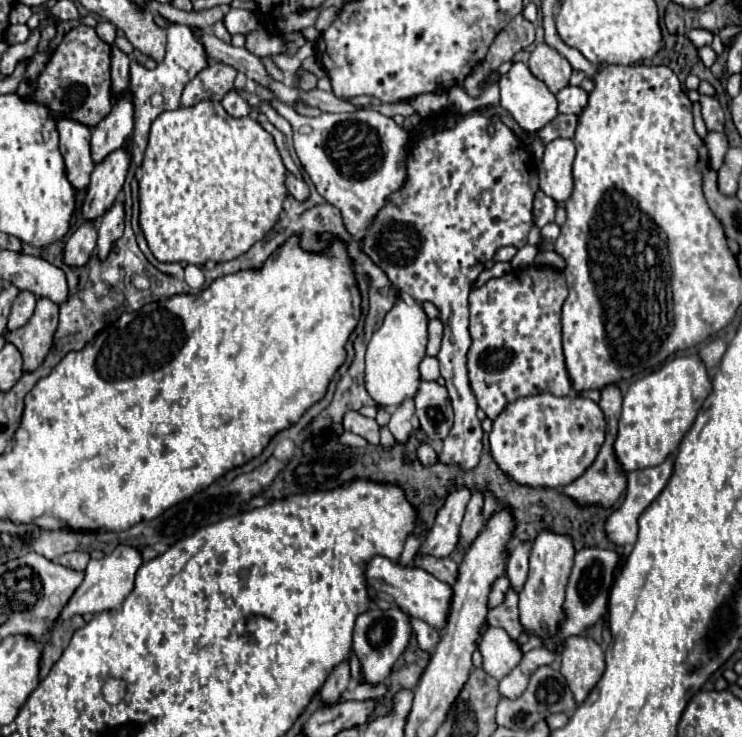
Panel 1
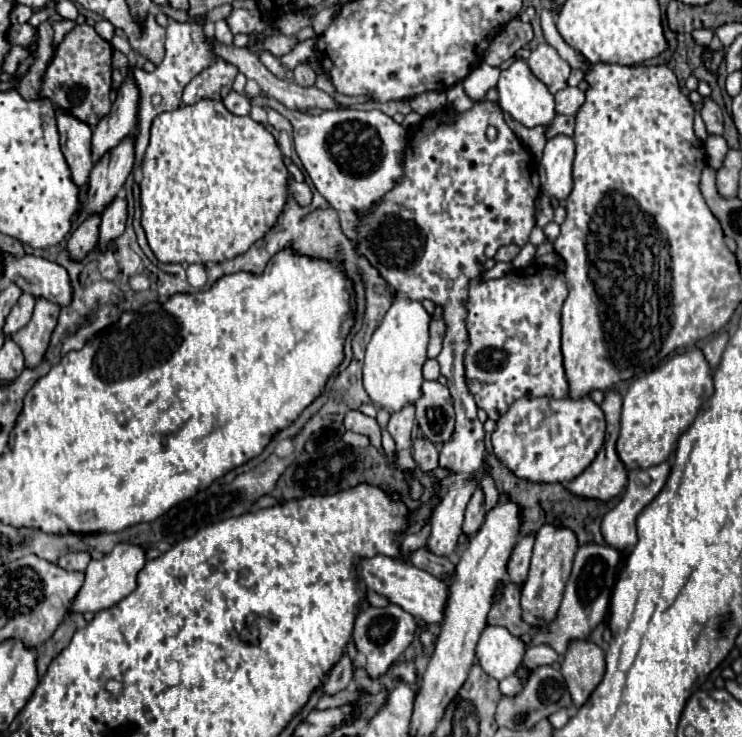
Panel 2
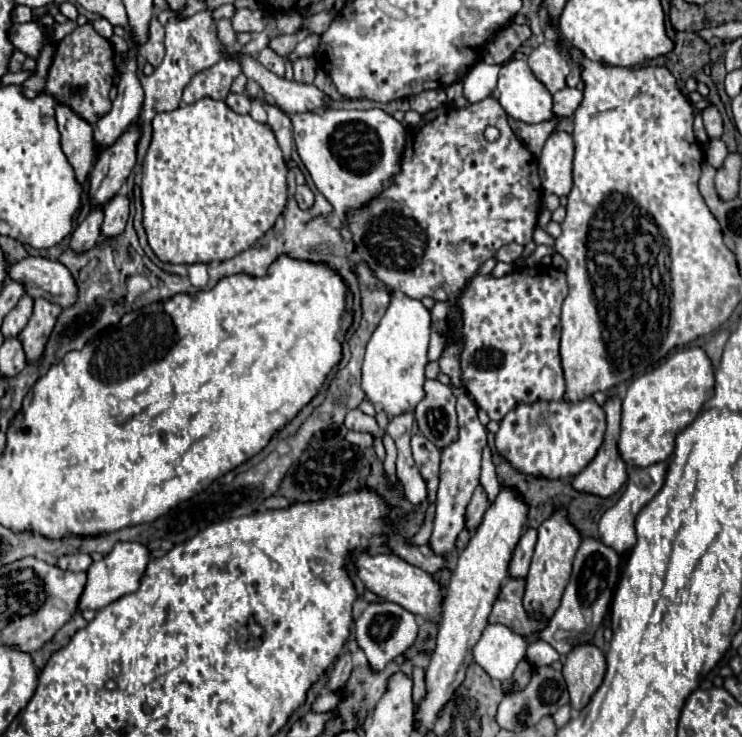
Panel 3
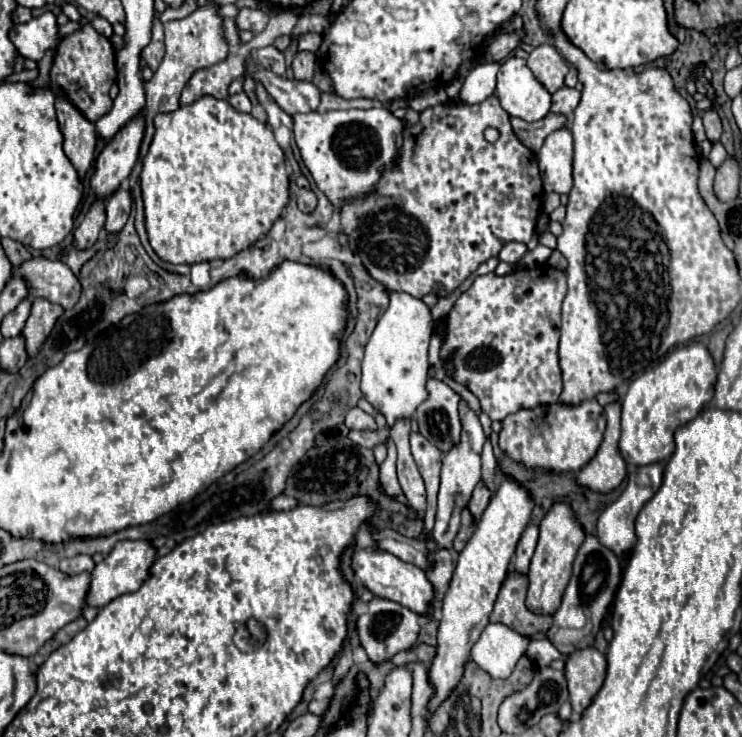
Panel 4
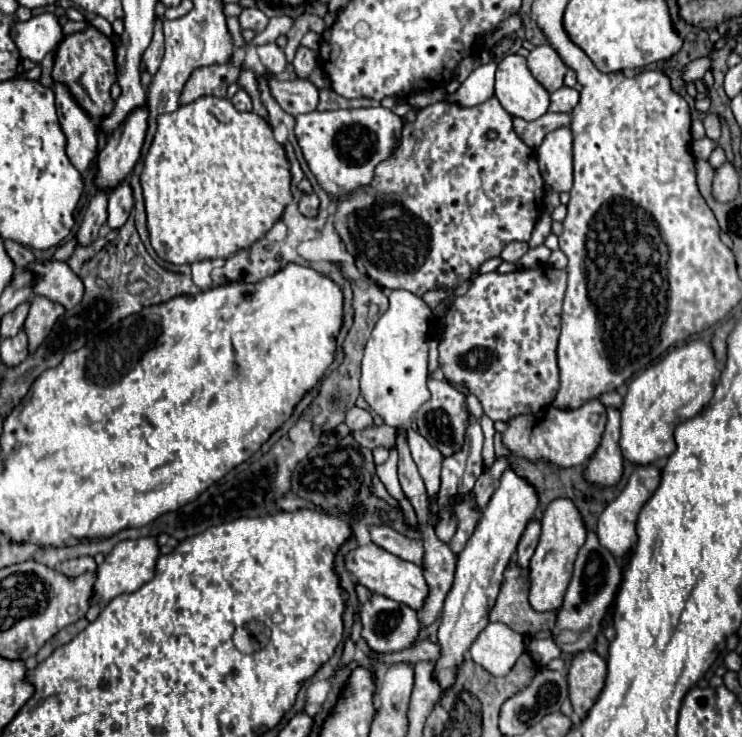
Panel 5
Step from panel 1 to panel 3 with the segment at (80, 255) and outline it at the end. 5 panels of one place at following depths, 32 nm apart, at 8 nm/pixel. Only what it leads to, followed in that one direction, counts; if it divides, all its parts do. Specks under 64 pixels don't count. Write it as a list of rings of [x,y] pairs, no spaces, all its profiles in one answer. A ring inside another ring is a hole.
[[[102,206],[92,208],[90,214],[84,218],[84,222],[72,232],[72,240],[70,240],[72,250],[76,250],[76,252],[90,250],[96,244],[98,236],[100,236],[102,222],[104,222],[104,210],[102,210]]]

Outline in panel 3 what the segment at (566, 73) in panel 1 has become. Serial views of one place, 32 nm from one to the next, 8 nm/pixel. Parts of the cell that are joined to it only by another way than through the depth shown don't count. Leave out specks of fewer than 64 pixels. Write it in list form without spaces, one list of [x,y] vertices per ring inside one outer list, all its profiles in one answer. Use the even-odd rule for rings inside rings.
[[[544,42],[538,48],[534,48],[532,54],[528,56],[528,66],[532,74],[548,88],[550,94],[566,86],[566,76],[570,72],[570,66],[552,42]]]

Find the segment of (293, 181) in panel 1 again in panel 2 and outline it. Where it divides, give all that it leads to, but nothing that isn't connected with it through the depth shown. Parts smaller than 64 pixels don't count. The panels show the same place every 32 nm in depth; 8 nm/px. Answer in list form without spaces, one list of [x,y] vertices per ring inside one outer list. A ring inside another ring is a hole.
[[[292,182],[290,184],[290,190],[294,192],[294,198],[296,198],[296,202],[300,204],[300,206],[308,206],[310,202],[312,202],[312,192],[310,192],[310,188],[308,188],[308,184],[306,182]]]

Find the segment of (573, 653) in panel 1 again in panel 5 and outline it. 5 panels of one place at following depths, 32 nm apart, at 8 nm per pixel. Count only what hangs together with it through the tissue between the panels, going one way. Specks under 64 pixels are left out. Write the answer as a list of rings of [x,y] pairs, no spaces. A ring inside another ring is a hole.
[[[586,650],[574,656],[568,670],[568,690],[574,714],[584,720],[598,700],[606,682],[606,662],[596,652]]]

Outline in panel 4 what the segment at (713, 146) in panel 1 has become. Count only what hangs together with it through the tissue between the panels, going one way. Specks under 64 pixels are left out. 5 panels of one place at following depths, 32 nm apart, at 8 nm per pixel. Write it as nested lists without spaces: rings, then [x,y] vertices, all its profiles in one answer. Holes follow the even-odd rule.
[[[716,142],[714,148],[712,148],[712,152],[710,152],[710,156],[708,156],[708,160],[710,160],[710,164],[712,164],[714,168],[718,168],[724,158],[726,158],[726,150],[724,150],[724,146],[722,146],[720,142]]]

